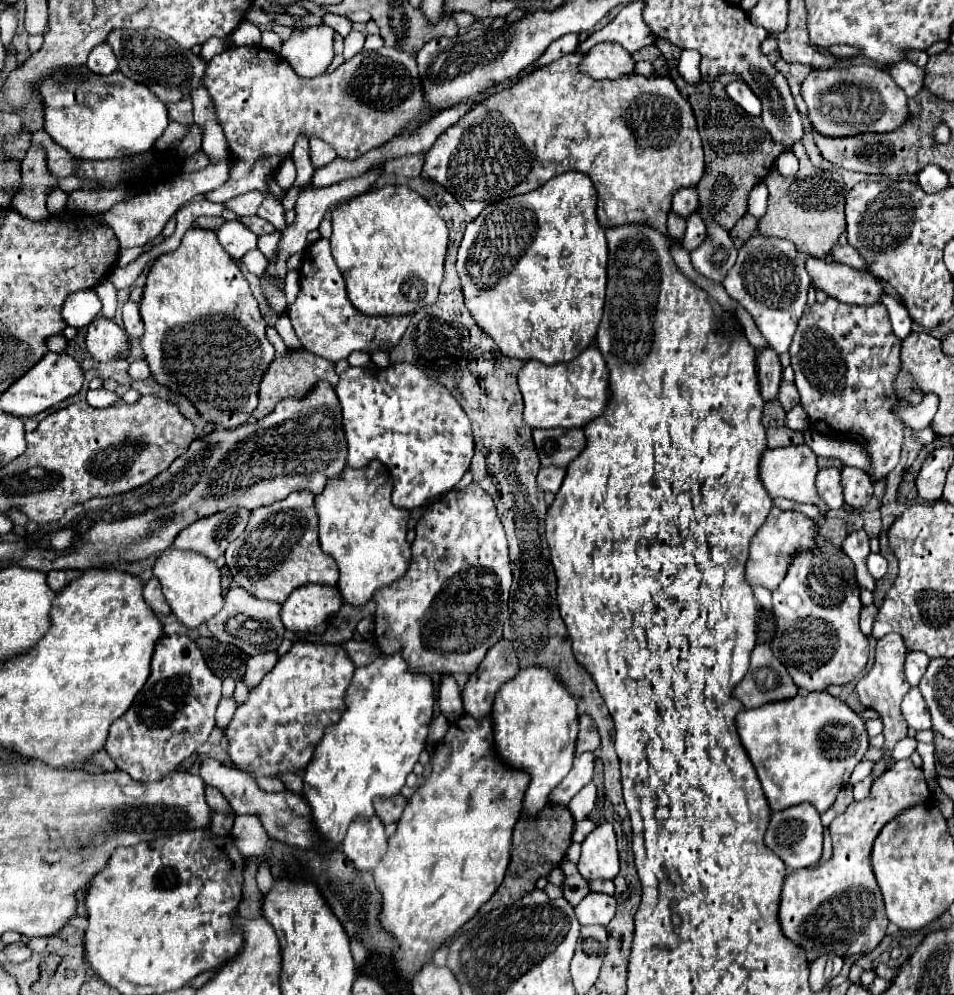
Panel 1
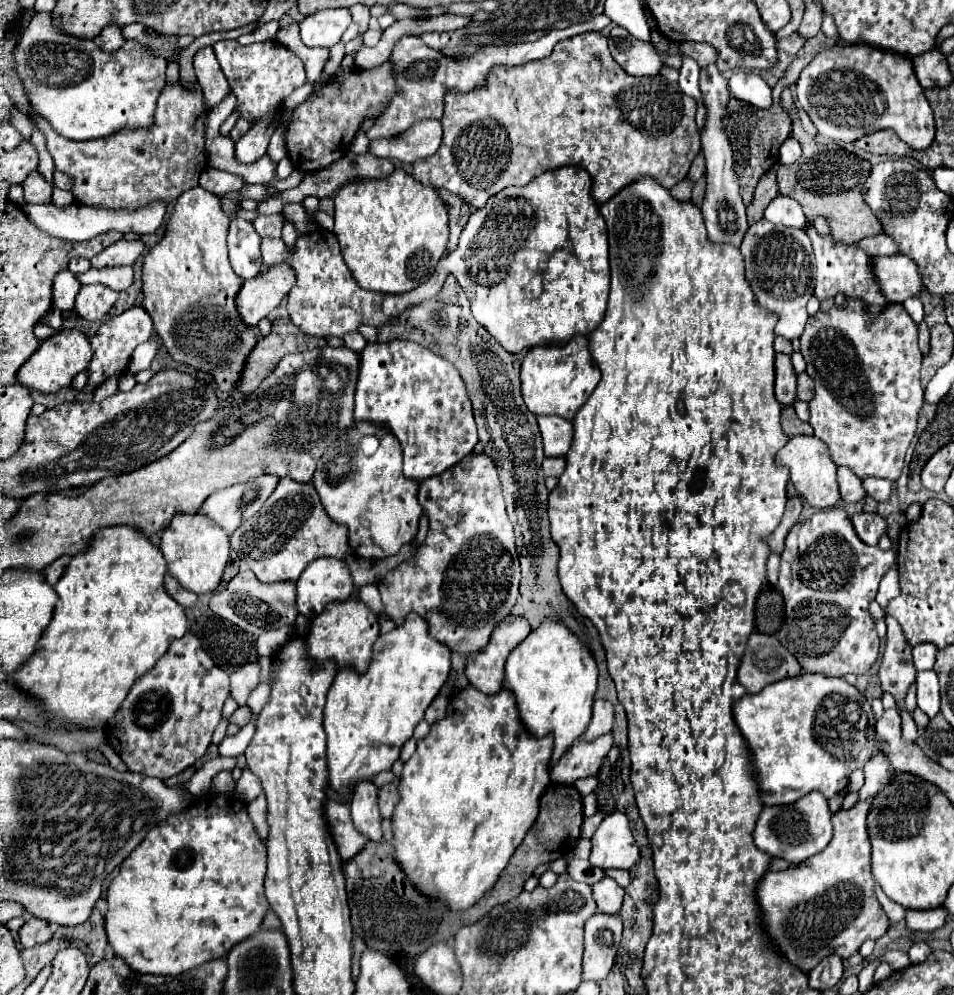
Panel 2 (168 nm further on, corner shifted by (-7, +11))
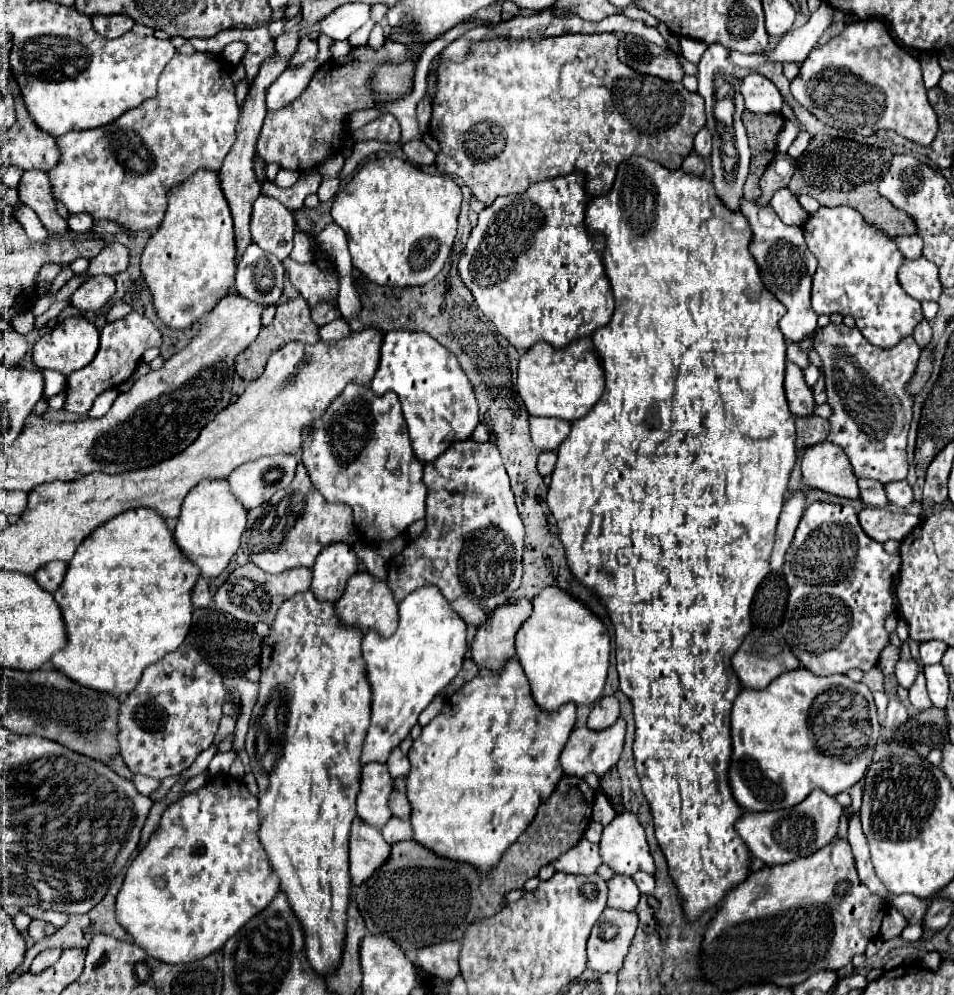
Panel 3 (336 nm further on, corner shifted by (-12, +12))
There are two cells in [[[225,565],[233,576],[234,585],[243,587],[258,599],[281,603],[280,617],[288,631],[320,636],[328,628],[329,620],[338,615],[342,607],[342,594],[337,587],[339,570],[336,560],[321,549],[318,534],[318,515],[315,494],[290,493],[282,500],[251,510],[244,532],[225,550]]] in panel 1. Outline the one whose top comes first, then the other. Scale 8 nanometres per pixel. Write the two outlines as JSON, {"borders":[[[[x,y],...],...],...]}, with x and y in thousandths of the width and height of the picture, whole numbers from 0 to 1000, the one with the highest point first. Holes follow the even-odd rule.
{"borders":[[[[324,494],[304,495],[296,503],[284,505],[263,513],[256,535],[236,553],[236,568],[244,579],[245,588],[255,590],[270,602],[299,606],[308,592],[322,587],[353,588],[355,573],[352,563],[336,552],[333,537],[333,518],[330,512],[330,496]]],[[[316,588],[295,607],[294,620],[302,634],[335,639],[344,631],[344,624],[354,618],[358,607],[353,588]]]]}

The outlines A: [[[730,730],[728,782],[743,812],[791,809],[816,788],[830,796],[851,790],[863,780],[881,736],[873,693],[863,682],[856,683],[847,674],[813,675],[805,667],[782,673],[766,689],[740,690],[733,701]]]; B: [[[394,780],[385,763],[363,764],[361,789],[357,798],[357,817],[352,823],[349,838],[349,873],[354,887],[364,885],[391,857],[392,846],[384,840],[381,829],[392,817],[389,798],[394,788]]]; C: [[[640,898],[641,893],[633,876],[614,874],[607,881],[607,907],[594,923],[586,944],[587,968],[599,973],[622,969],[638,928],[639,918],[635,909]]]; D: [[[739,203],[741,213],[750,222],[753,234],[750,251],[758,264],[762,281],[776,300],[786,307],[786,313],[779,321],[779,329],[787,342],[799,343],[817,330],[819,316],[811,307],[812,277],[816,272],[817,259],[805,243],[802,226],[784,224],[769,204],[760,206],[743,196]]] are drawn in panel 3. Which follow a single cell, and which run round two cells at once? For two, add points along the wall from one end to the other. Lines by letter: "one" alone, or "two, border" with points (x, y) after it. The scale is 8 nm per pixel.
A: one
B: two, border (358, 815), (360, 819), (380, 830)
C: two, border (607, 907), (621, 910), (634, 911)
D: one

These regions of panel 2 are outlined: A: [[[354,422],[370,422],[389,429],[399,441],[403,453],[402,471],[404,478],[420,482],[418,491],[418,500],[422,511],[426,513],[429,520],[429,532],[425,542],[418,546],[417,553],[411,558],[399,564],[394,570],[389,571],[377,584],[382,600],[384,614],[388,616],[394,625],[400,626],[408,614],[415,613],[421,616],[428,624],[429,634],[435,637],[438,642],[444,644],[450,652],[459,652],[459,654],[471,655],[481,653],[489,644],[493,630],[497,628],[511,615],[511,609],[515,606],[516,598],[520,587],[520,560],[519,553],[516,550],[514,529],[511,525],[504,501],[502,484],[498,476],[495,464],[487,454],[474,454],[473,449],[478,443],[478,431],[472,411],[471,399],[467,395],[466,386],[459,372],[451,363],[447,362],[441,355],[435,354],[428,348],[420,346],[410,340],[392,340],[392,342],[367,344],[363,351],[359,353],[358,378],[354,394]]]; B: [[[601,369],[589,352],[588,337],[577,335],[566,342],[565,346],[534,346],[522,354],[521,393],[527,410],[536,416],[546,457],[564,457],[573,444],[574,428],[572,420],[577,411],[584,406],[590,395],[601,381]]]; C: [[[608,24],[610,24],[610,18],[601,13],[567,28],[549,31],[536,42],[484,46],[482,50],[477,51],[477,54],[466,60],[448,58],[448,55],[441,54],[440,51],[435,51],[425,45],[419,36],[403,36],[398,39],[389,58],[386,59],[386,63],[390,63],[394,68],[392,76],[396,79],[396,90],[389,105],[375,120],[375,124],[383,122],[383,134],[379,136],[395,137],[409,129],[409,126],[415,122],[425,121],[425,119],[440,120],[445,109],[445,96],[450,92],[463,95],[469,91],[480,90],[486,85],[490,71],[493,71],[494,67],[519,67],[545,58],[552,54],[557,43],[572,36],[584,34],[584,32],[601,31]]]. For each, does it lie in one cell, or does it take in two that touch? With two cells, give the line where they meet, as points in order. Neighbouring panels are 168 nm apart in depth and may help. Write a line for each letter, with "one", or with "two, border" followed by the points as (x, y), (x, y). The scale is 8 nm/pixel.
A: two, border (472, 453), (469, 453), (443, 473), (427, 477), (420, 483)
B: two, border (536, 417), (553, 414), (571, 421)
C: one

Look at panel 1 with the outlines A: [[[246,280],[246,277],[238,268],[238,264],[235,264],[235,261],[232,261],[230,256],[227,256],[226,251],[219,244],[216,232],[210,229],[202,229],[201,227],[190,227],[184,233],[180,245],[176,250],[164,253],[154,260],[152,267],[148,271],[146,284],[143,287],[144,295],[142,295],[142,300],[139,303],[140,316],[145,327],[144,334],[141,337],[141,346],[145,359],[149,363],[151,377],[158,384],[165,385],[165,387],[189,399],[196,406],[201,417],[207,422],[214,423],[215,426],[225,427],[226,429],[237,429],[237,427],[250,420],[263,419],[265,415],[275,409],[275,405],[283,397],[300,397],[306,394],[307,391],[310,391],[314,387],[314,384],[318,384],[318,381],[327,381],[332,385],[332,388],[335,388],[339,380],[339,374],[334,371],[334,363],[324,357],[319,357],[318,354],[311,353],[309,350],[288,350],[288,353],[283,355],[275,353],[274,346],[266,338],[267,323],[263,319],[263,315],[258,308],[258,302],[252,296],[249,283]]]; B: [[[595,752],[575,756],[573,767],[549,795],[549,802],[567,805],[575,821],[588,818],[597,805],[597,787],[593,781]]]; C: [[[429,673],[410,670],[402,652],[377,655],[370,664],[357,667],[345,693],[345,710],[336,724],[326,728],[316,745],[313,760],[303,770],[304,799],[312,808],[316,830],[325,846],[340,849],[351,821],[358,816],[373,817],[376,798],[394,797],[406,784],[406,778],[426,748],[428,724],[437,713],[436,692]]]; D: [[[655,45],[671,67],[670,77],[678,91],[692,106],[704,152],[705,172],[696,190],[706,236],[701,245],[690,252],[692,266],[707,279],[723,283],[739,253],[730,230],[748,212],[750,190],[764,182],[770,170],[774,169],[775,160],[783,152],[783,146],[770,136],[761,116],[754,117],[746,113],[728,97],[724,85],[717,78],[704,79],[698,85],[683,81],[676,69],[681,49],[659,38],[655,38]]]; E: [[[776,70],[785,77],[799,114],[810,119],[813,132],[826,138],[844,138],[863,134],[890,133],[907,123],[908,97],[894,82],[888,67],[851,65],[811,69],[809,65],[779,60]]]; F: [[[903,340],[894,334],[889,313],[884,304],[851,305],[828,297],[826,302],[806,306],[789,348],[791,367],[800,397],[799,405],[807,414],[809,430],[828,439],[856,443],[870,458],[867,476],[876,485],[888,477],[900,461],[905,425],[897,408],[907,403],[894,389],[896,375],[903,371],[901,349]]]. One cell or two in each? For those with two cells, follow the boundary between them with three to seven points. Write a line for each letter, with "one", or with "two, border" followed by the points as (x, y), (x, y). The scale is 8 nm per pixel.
A: two, border (276, 354), (266, 366), (258, 382), (257, 404), (251, 411), (250, 419)
B: two, border (592, 781), (588, 782), (567, 803), (567, 806)
C: one
D: two, border (705, 223), (710, 220), (716, 220), (729, 230)
E: two, border (811, 69), (803, 78), (799, 89), (807, 115)
F: one

